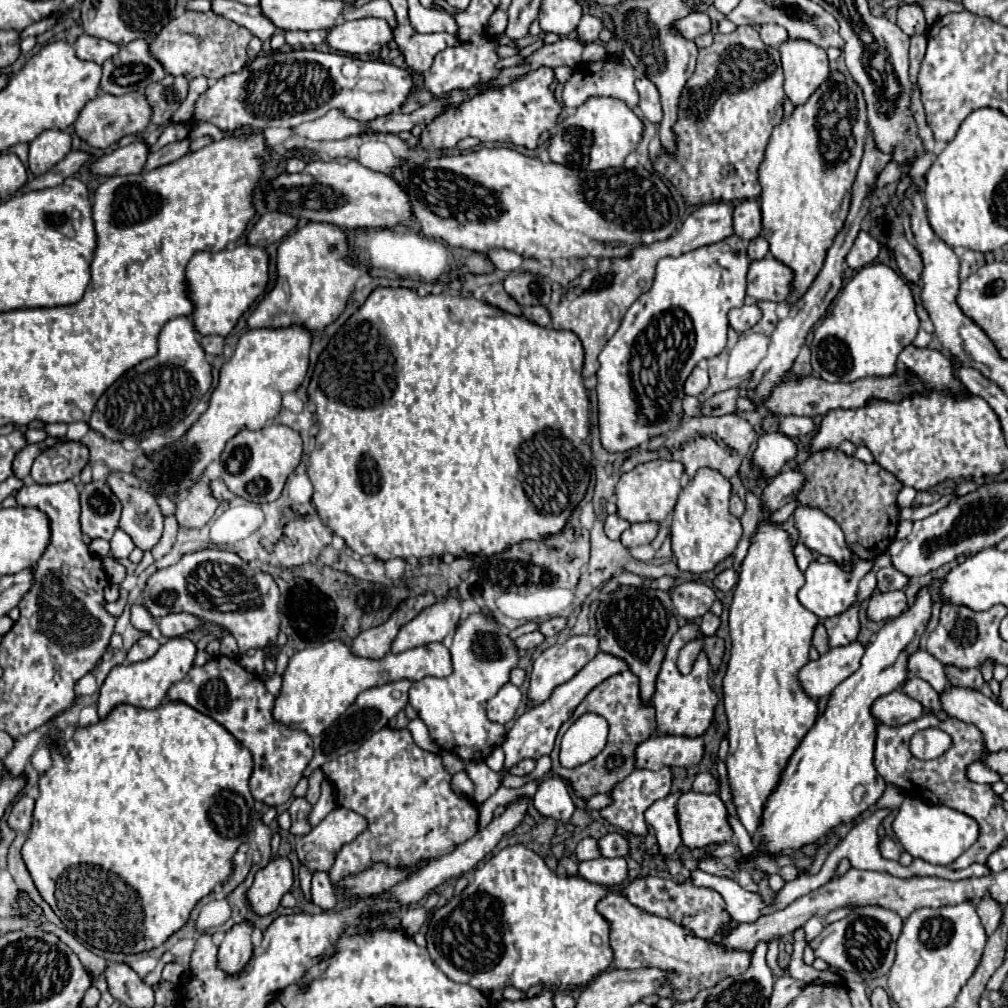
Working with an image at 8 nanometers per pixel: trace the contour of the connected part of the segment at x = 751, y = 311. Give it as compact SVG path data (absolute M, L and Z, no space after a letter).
M746 302L742 304L740 308L732 308L728 312L728 320L730 320L730 326L736 330L736 332L746 332L750 330L758 320L760 320L762 312L758 308L756 302Z

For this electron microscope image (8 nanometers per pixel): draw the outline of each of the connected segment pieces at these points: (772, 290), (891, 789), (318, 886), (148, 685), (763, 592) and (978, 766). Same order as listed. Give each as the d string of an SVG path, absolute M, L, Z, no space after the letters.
M768 254L762 260L750 262L746 296L756 302L758 300L784 302L790 296L790 282L792 270Z
M887 784L887 787L882 795L882 797L876 803L876 808L891 808L897 809L903 802L905 796L901 790L892 785Z
M312 872L312 902L326 910L336 906L336 894L328 872Z
M178 636L178 638L170 638L168 642L164 642L158 648L158 652L154 656L150 656L148 660L114 666L110 670L108 678L104 680L102 688L100 688L100 698L98 698L100 718L106 718L108 712L118 704L132 704L136 708L156 708L156 706L160 706L162 700L166 698L168 688L188 674L188 670L194 664L194 656L196 656L194 642L190 638Z
M762 516L758 530L754 534L754 542L750 544L748 554L742 562L740 584L736 584L734 602L730 606L732 650L730 650L730 660L722 684L724 708L728 716L728 728L730 728L728 730L730 750L726 756L728 784L732 792L732 802L736 806L736 816L748 832L756 830L766 798L778 786L780 774L786 768L790 754L802 742L806 732L814 726L818 716L818 708L814 700L802 692L800 682L796 678L798 670L808 662L812 632L814 626L818 624L818 616L806 612L806 608L802 608L802 604L796 598L802 584L804 584L804 574L796 566L788 532L784 532L780 524L770 524L766 516Z
M974 762L967 768L967 776L971 781L980 784L993 784L1001 781L998 773L992 772L979 762Z

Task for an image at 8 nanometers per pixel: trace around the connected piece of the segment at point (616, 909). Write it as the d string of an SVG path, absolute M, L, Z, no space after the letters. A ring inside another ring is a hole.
M610 886L610 892L598 902L598 912L606 916L610 924L610 948L614 948L614 968L646 968L646 966L660 966L666 970L676 970L670 974L668 984L674 986L676 1000L692 998L700 988L708 988L718 984L722 978L738 976L750 966L752 952L738 952L738 950L724 950L716 942L694 938L686 934L674 922L650 916L650 912L638 912L618 888Z

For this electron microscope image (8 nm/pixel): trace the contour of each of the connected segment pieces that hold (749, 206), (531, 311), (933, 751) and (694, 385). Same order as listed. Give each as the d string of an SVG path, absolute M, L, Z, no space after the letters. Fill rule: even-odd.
M742 200L734 206L734 234L742 240L752 240L760 236L762 230L762 216L760 216L760 204L758 200Z
M530 306L530 308L524 308L522 312L524 318L540 324L540 326L550 326L550 312L544 308L544 306Z
M926 728L912 736L910 750L920 760L934 760L942 756L950 748L950 744L952 740L946 732L942 732L940 728Z
M696 366L684 384L688 396L700 396L708 388L708 372L702 366Z

